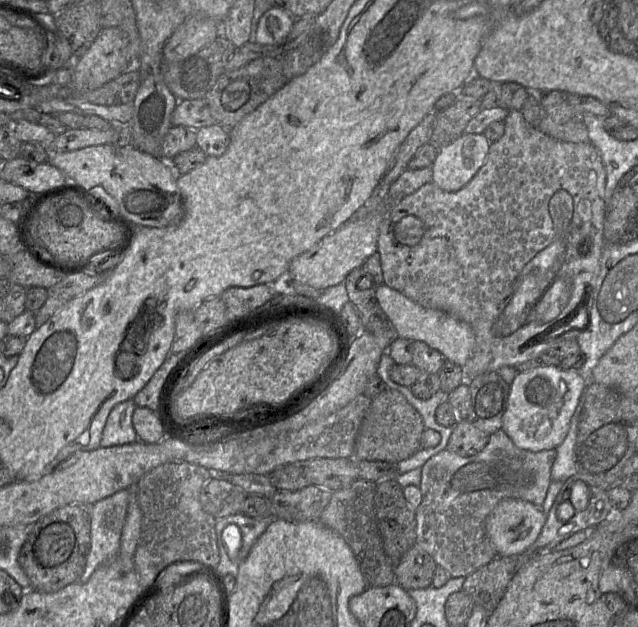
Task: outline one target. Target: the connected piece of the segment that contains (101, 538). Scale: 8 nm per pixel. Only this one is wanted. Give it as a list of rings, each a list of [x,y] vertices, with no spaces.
[[[130,490],[119,491],[90,507],[91,547],[79,582],[85,583],[94,571],[119,552]]]

